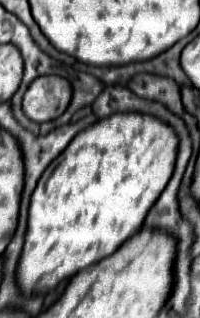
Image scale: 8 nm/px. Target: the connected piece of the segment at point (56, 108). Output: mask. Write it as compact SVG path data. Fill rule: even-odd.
M39 76L35 78L25 96L23 112L29 120L43 124L59 118L71 100L71 84L59 76Z

